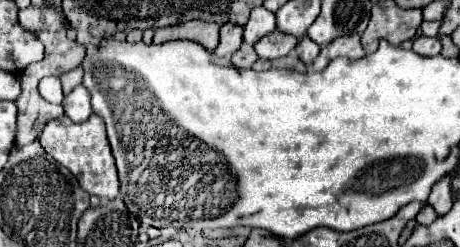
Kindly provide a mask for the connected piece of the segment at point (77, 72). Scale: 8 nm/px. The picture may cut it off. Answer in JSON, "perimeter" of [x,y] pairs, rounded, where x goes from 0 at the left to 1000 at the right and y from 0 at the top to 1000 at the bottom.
{"perimeter":[[[165,271],[165,279],[148,287],[148,296],[139,296],[130,320],[135,320],[139,385],[148,385],[165,344],[174,344],[174,336],[178,336],[178,279],[174,279],[174,271]]]}

